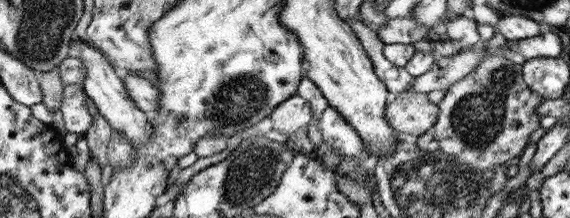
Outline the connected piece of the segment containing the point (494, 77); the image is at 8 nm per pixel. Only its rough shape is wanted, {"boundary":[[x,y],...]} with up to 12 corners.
{"boundary":[[487,57],[448,87],[438,150],[491,170],[492,196],[539,127],[521,64]]}

